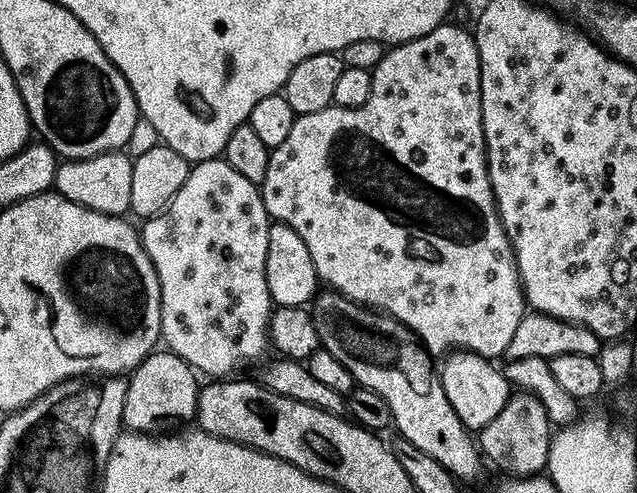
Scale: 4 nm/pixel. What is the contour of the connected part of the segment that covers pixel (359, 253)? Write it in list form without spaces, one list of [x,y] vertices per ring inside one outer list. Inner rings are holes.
[[[445,22],[439,24],[434,30],[430,30],[430,34],[426,34],[422,38],[414,38],[407,40],[404,44],[397,44],[389,47],[385,51],[384,57],[377,62],[375,68],[371,69],[372,81],[370,82],[370,98],[366,98],[366,102],[362,102],[362,106],[357,108],[338,108],[330,107],[318,110],[314,114],[306,114],[305,116],[297,116],[294,126],[290,126],[290,134],[282,142],[282,146],[271,149],[272,157],[270,158],[270,166],[266,166],[266,178],[263,184],[259,185],[260,197],[264,200],[264,205],[268,211],[269,217],[273,221],[290,226],[294,230],[294,234],[298,234],[298,238],[302,238],[302,242],[306,242],[306,250],[310,250],[310,259],[314,261],[314,270],[317,277],[321,281],[324,280],[329,289],[334,292],[341,292],[346,298],[350,298],[355,304],[365,304],[367,308],[374,308],[378,312],[384,312],[388,316],[392,316],[398,322],[402,322],[407,328],[416,335],[417,340],[428,349],[429,353],[447,354],[453,350],[463,350],[465,352],[473,352],[479,356],[489,358],[498,358],[504,356],[506,346],[510,346],[510,337],[514,334],[514,329],[518,326],[518,322],[522,322],[522,318],[526,314],[526,301],[524,299],[524,287],[520,284],[520,275],[516,269],[516,256],[512,252],[512,244],[508,240],[506,230],[500,221],[500,211],[496,208],[496,199],[494,198],[494,190],[490,182],[490,174],[488,173],[488,155],[486,154],[486,146],[484,145],[484,135],[482,134],[482,102],[480,101],[480,59],[478,58],[478,46],[476,45],[476,37],[471,31],[468,32],[464,28],[459,28],[453,22]]]

